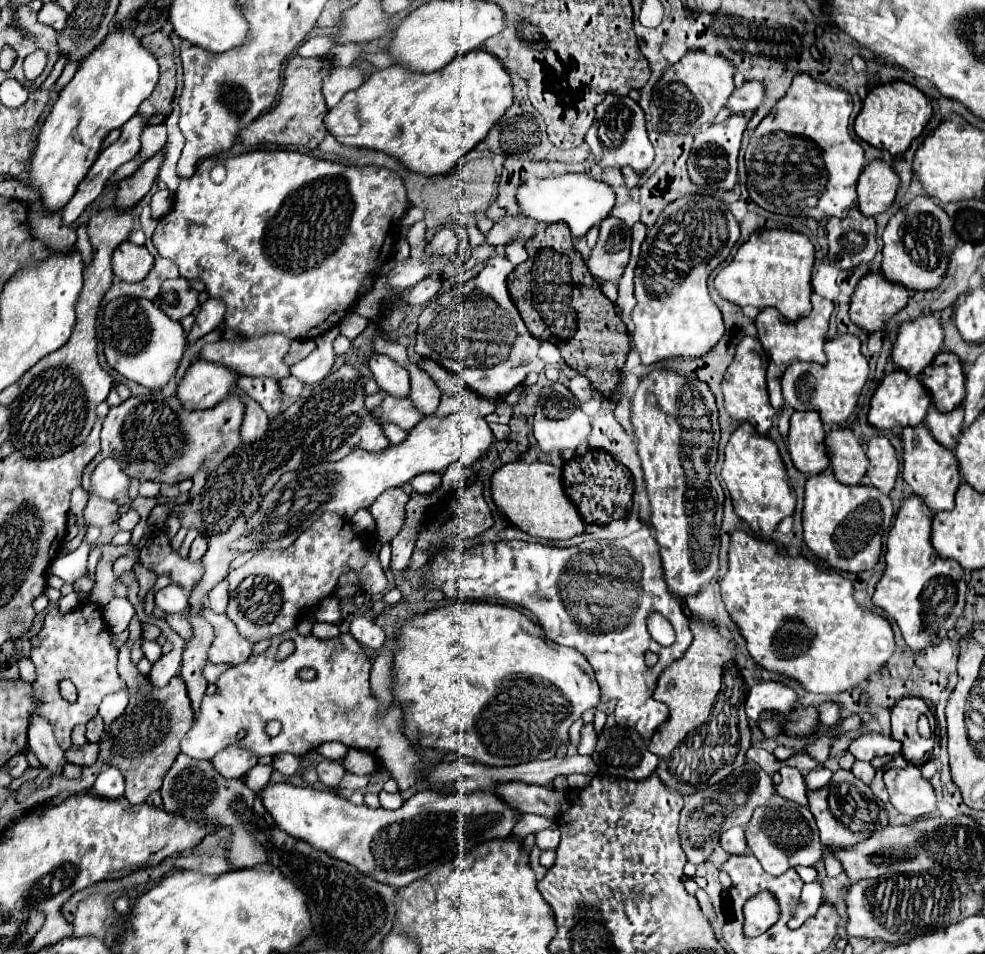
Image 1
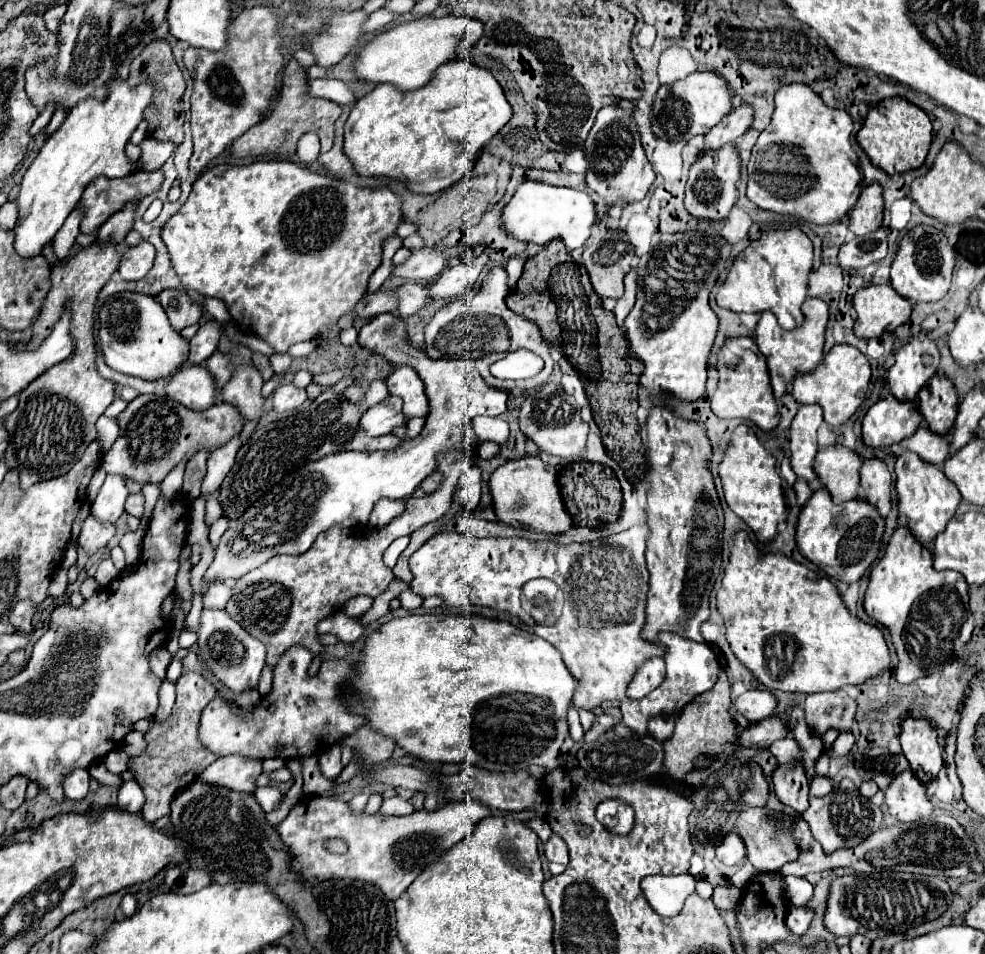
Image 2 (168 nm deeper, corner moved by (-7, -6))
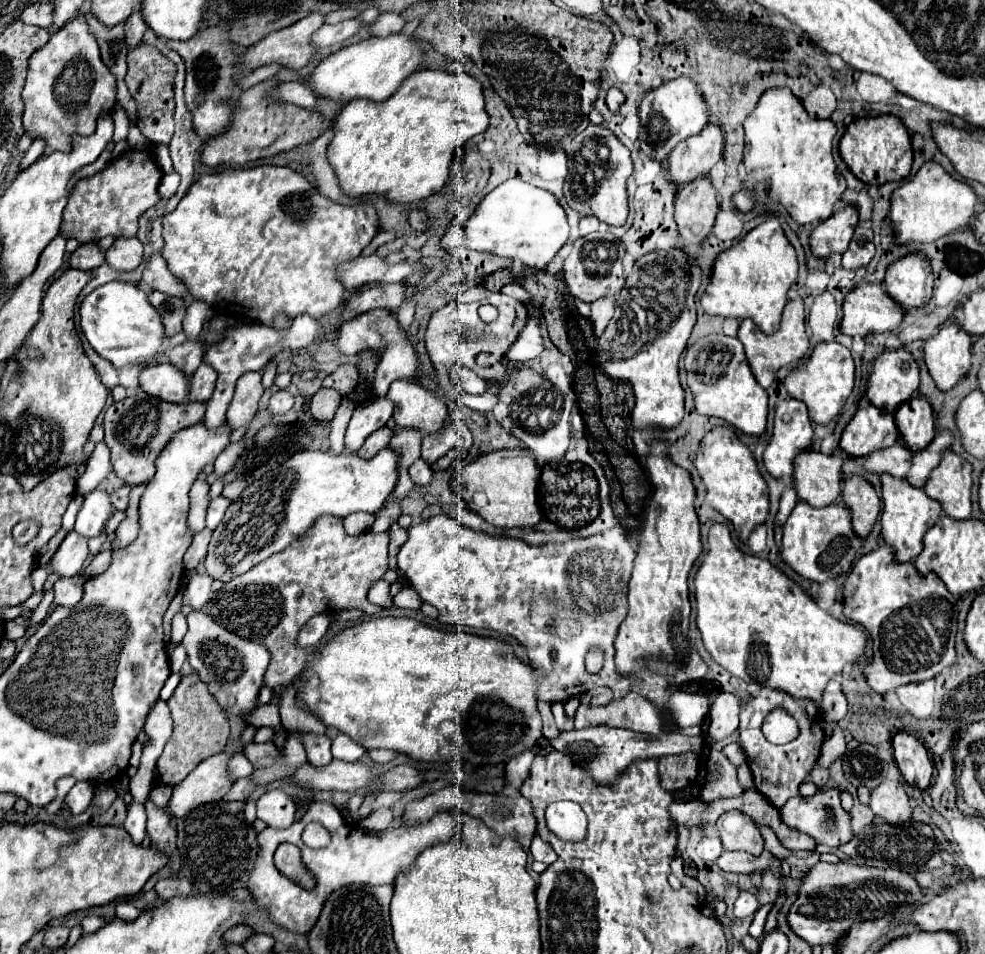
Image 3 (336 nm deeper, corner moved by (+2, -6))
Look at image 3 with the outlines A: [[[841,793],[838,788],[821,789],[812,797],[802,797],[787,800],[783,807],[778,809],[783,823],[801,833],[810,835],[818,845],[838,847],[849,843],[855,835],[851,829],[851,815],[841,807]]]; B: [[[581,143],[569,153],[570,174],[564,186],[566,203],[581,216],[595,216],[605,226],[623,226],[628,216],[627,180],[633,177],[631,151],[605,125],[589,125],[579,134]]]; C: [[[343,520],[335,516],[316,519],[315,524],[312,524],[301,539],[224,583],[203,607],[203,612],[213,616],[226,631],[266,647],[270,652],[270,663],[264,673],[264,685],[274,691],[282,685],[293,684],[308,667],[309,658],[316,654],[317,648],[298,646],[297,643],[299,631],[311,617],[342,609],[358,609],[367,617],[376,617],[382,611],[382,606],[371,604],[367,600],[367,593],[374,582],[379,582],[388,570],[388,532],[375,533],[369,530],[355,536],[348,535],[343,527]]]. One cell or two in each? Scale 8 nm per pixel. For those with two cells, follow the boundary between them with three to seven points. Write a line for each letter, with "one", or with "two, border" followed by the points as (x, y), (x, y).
A: one
B: one
C: one

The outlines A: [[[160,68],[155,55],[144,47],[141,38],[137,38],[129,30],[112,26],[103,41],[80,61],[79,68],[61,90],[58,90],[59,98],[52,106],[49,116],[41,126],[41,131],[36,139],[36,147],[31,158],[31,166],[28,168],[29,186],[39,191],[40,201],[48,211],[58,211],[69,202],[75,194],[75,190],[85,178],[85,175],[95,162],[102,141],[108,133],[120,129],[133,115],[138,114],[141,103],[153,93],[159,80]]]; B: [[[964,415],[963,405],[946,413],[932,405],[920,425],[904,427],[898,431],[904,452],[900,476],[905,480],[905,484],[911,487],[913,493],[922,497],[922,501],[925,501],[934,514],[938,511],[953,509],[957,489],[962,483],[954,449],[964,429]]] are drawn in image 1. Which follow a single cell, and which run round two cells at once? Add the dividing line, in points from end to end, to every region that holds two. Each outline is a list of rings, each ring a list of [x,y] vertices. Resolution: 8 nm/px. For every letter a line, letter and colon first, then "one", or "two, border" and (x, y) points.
A: one
B: two, border (922, 422), (944, 446), (953, 451)

